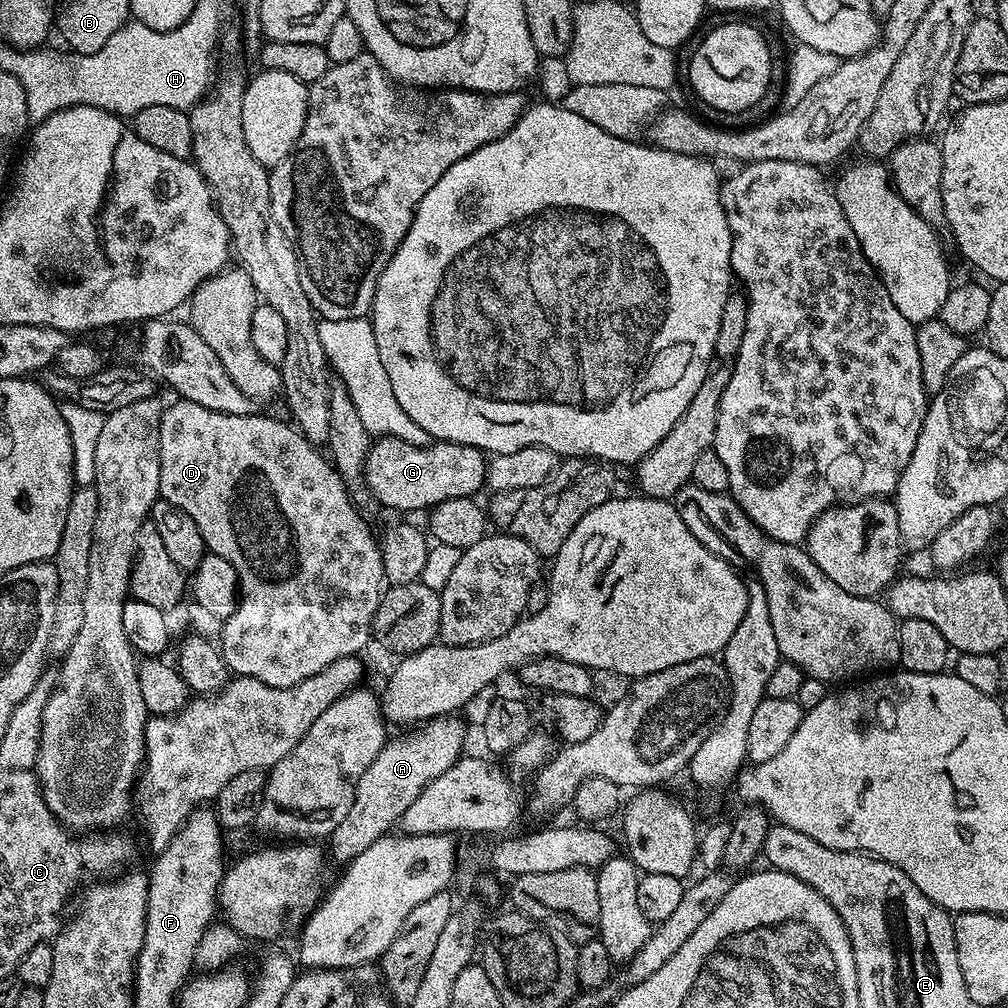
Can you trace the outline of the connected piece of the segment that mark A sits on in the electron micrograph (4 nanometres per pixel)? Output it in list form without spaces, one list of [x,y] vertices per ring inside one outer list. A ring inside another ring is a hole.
[[[455,715],[437,716],[435,720],[421,723],[409,736],[400,736],[397,740],[389,739],[384,748],[362,770],[362,778],[358,778],[358,786],[354,790],[354,803],[350,806],[350,814],[338,822],[333,830],[330,843],[330,856],[347,866],[362,850],[366,850],[379,836],[389,835],[399,825],[402,814],[410,810],[410,802],[422,794],[422,790],[434,778],[446,774],[450,766],[460,759],[464,748],[464,724]]]

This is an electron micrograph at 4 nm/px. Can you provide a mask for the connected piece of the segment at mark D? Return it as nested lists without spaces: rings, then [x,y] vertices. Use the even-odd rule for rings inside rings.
[[[179,398],[173,401],[169,408],[167,405],[160,413],[160,494],[173,508],[186,510],[186,514],[194,518],[194,523],[198,525],[198,530],[204,539],[205,549],[213,556],[226,558],[226,562],[230,562],[230,566],[234,566],[238,574],[240,595],[236,601],[236,609],[234,614],[230,614],[227,620],[223,621],[218,639],[219,652],[224,657],[229,673],[246,678],[258,678],[258,682],[266,686],[289,688],[326,670],[326,666],[330,666],[330,662],[338,662],[338,658],[360,656],[368,640],[370,644],[373,639],[374,614],[380,605],[386,581],[377,533],[375,536],[368,529],[367,522],[360,517],[363,516],[361,509],[352,503],[348,487],[344,485],[344,480],[336,471],[335,464],[291,423],[283,424],[272,416],[259,416],[259,414],[239,416],[206,410],[206,406],[198,406],[198,402]]]

